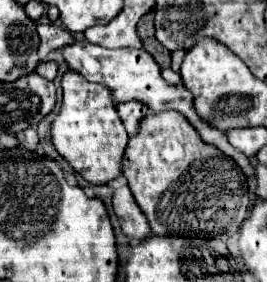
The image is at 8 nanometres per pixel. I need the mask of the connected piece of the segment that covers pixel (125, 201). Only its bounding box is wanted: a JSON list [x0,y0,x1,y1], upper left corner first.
[113,186,151,240]

